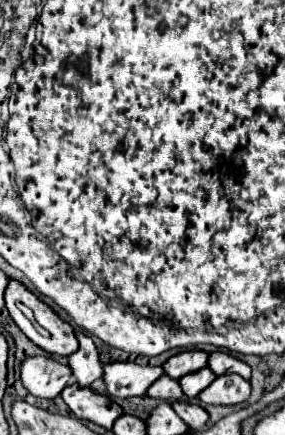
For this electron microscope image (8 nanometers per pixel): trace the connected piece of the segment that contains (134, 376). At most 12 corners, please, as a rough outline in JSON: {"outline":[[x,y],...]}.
{"outline":[[132,361],[102,367],[112,397],[146,395],[164,371]]}

